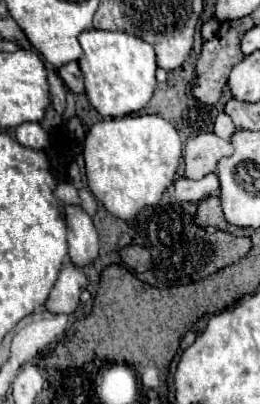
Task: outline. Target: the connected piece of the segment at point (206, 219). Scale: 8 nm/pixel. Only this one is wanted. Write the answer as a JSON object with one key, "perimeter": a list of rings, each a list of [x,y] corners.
{"perimeter":[[[208,197],[208,199],[202,199],[198,203],[198,211],[196,211],[194,223],[198,227],[212,225],[212,227],[222,229],[222,231],[228,231],[228,233],[234,233],[234,229],[238,229],[238,227],[232,227],[232,225],[228,225],[224,221],[224,215],[222,215],[222,207],[220,207],[220,199],[218,197]]]}

